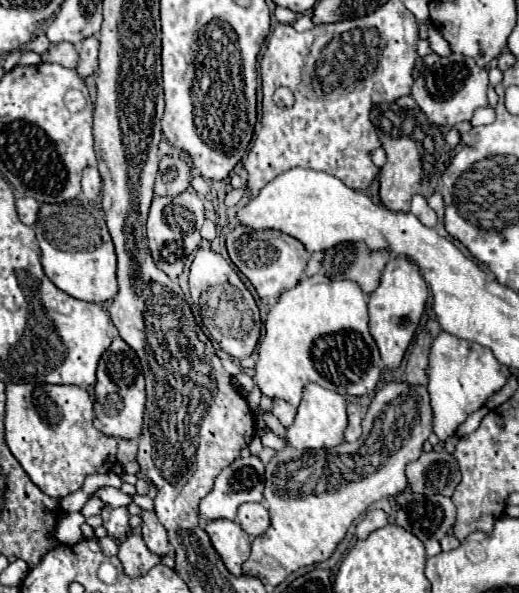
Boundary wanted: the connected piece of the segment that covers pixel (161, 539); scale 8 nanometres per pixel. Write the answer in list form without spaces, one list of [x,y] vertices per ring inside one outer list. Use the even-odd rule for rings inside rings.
[[[131,503],[127,509],[129,509],[129,513],[141,515],[141,519],[143,519],[143,525],[141,525],[143,527],[143,539],[145,539],[145,545],[151,549],[151,553],[167,555],[169,553],[169,541],[167,541],[165,527],[159,523],[157,515],[151,513],[151,511],[139,509],[135,503]]]

